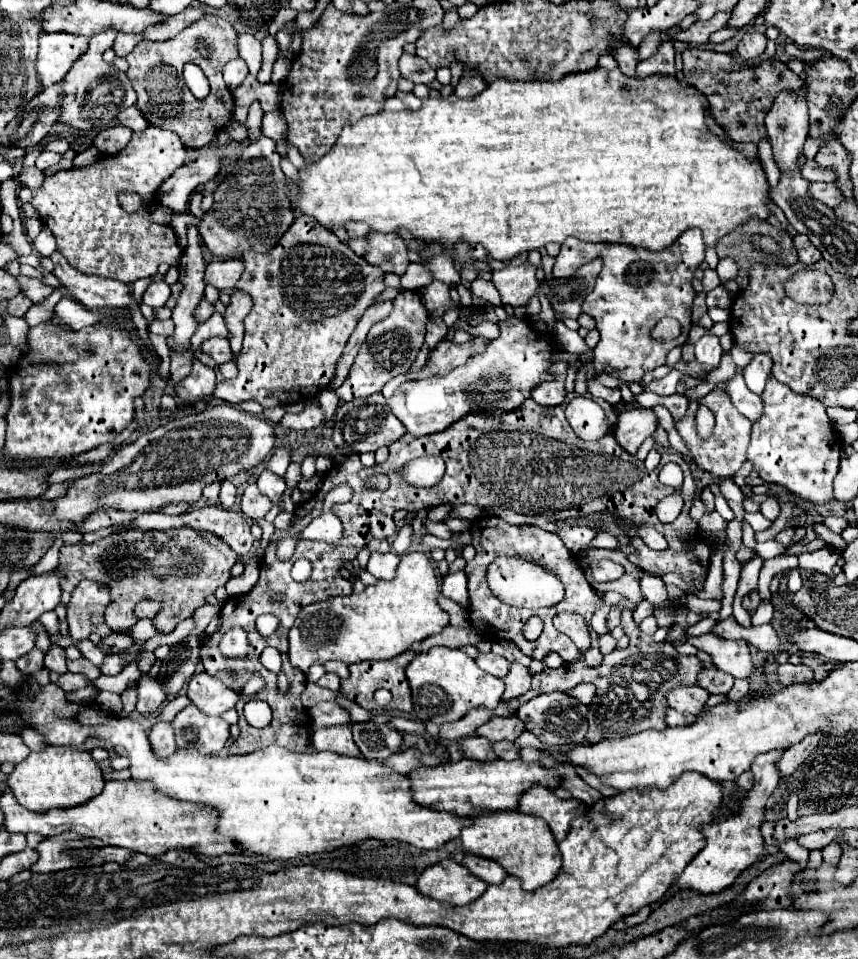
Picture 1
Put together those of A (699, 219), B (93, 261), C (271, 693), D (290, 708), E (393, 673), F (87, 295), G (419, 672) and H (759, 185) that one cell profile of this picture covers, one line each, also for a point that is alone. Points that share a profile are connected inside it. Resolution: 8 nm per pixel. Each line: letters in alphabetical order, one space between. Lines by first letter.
A H
B
C D
E
F
G

